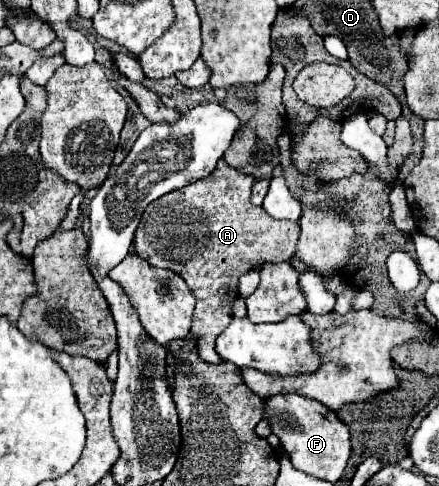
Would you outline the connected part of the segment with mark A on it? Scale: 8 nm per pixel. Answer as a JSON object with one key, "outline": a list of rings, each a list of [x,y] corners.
{"outline":[[[219,160],[207,178],[151,202],[135,232],[135,252],[151,266],[177,272],[197,298],[189,336],[199,358],[207,364],[223,362],[213,350],[213,338],[231,322],[231,304],[239,294],[239,276],[257,266],[257,262],[289,260],[297,244],[299,222],[273,220],[263,208],[251,204],[249,192],[253,182],[247,174]]]}

